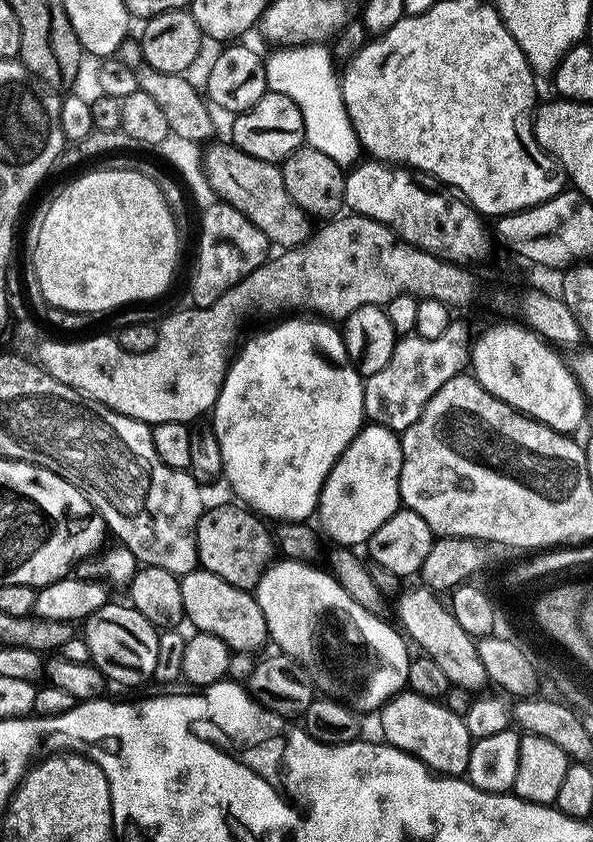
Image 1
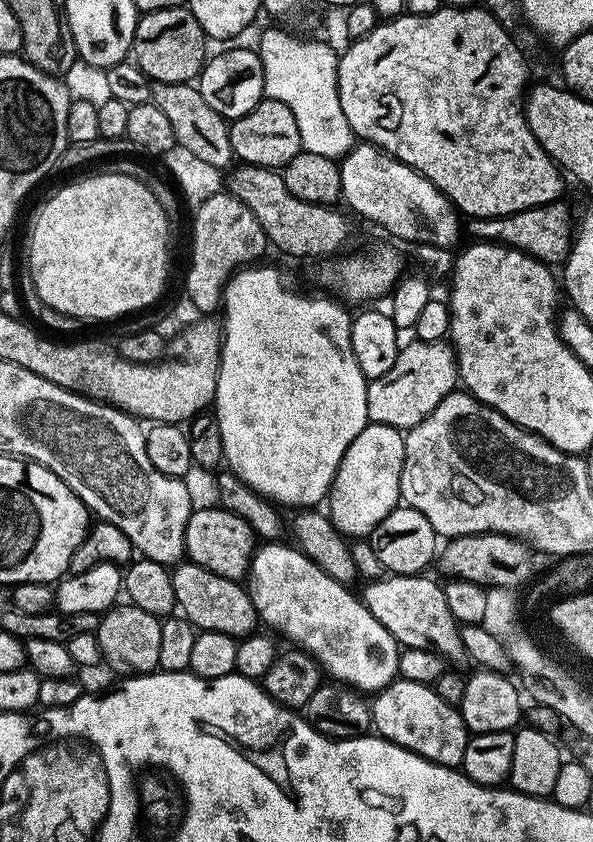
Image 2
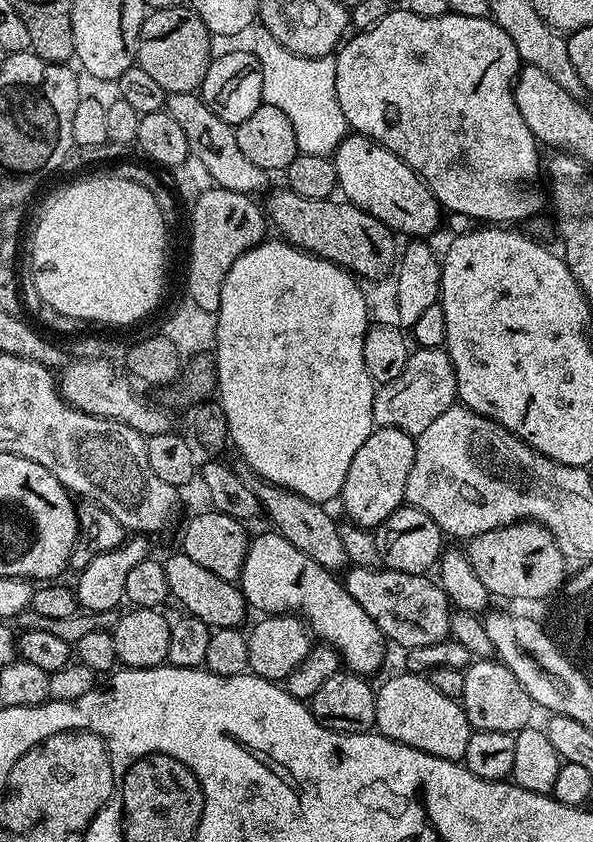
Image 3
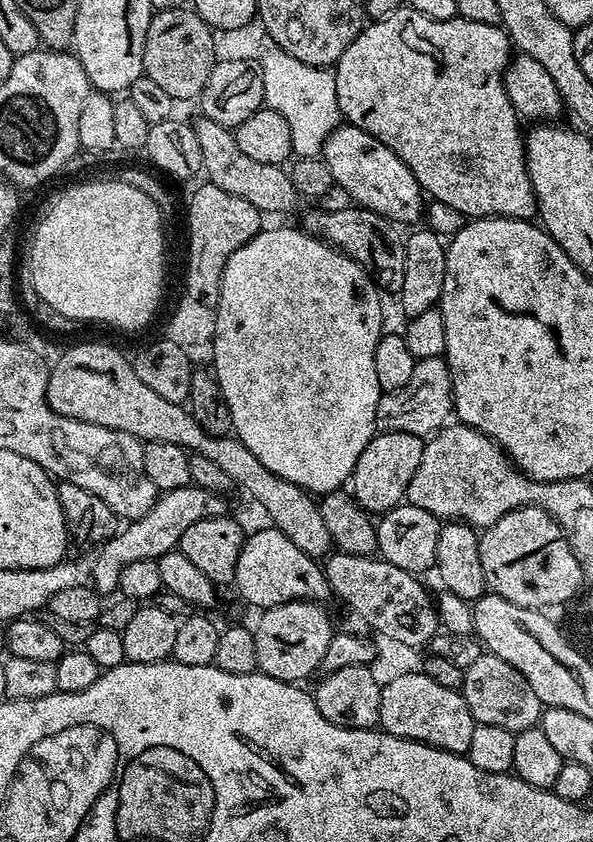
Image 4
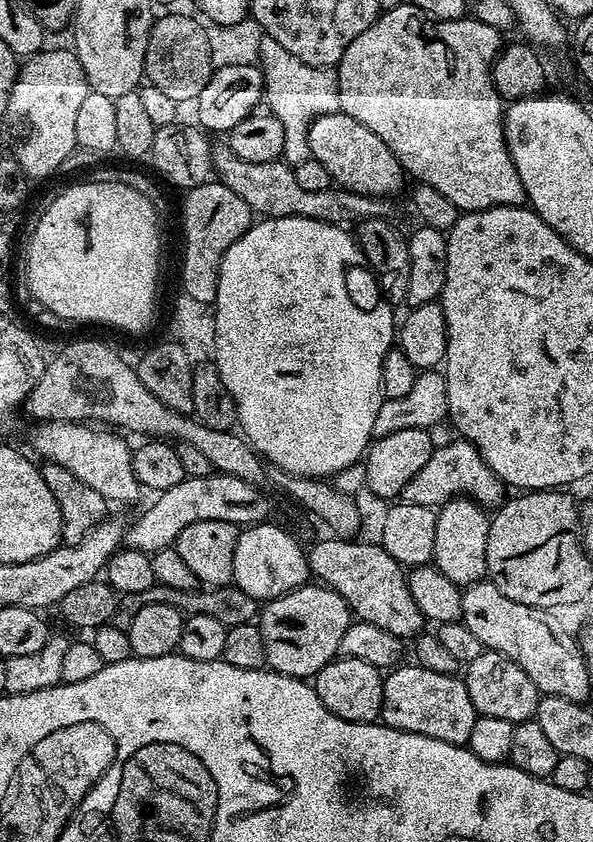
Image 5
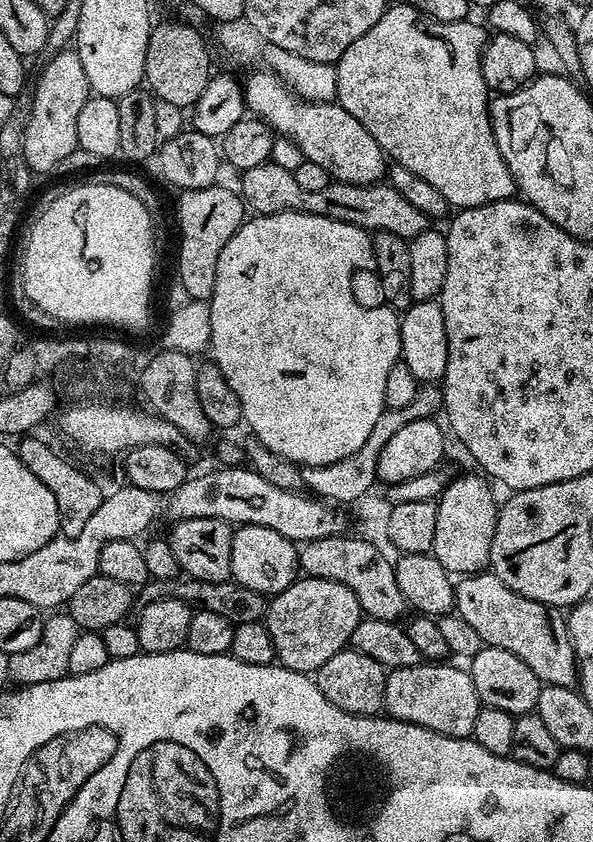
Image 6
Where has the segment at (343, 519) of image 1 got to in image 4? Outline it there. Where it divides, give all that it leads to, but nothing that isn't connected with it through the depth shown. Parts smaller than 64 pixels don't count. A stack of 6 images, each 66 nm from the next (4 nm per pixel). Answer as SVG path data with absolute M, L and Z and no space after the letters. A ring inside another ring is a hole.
M381 431L379 434L373 435L372 441L366 446L366 450L362 450L362 454L352 471L350 493L353 499L369 514L383 514L395 508L407 497L410 482L418 470L418 462L422 462L424 446L425 441L421 437L409 432Z

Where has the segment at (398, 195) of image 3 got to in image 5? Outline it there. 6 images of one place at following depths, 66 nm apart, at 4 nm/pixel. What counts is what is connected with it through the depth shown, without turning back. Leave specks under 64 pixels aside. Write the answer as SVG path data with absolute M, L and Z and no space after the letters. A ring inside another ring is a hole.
M345 112L319 116L313 124L309 124L308 145L312 151L311 159L326 166L326 174L330 174L333 185L348 192L392 198L406 181L404 167L398 158L394 158L390 146L386 146L386 142L382 142L374 130L366 130L362 122L354 122L354 118Z

